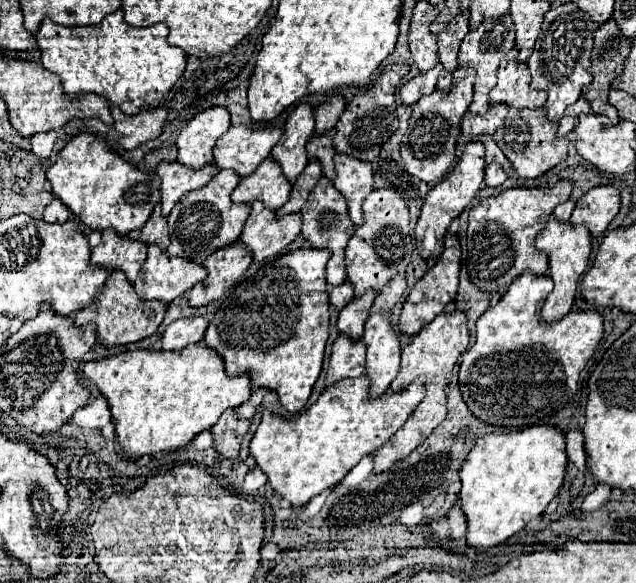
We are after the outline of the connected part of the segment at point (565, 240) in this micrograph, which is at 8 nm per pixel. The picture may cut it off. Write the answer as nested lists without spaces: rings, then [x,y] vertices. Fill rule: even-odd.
[[[555,215],[549,217],[545,227],[539,231],[535,239],[535,247],[545,251],[549,255],[549,275],[555,283],[555,289],[547,297],[543,305],[543,319],[545,321],[555,321],[565,317],[571,311],[571,305],[575,301],[577,293],[577,281],[585,273],[589,265],[589,255],[591,255],[591,233],[585,225],[571,225],[569,221],[559,221]]]

